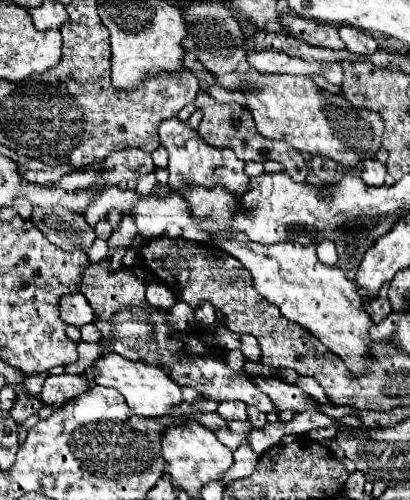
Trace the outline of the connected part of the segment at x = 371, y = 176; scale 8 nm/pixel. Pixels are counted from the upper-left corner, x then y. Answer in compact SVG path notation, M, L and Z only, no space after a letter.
M365 159L363 169L359 171L359 177L367 183L367 185L383 185L385 183L385 175L387 175L387 167L383 163L379 163L377 159Z

